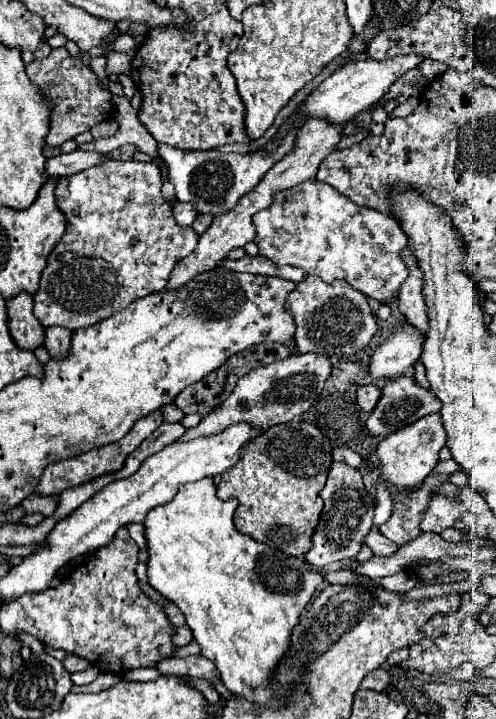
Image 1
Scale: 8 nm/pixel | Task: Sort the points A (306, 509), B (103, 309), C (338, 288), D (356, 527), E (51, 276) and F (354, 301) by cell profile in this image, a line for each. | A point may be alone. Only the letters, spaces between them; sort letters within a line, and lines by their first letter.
A
B E
C F
D

